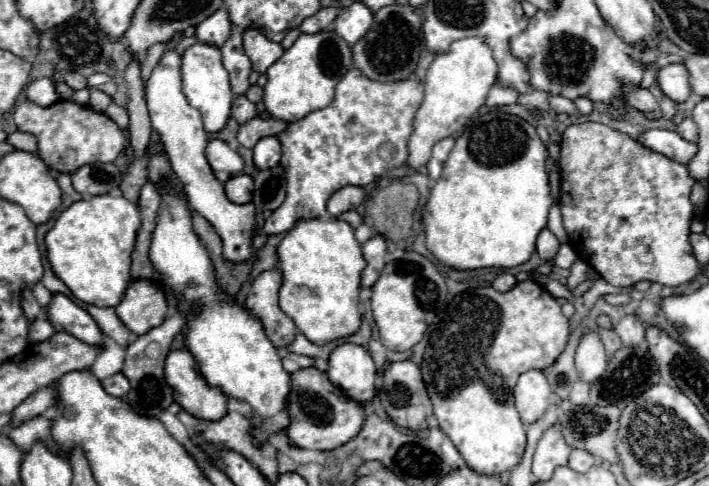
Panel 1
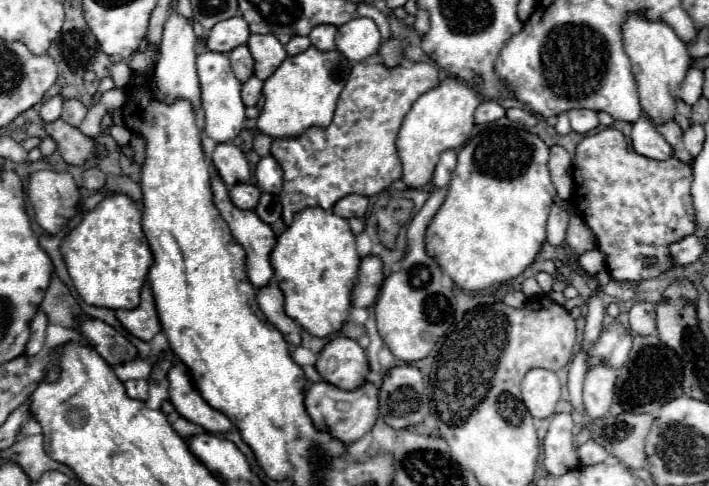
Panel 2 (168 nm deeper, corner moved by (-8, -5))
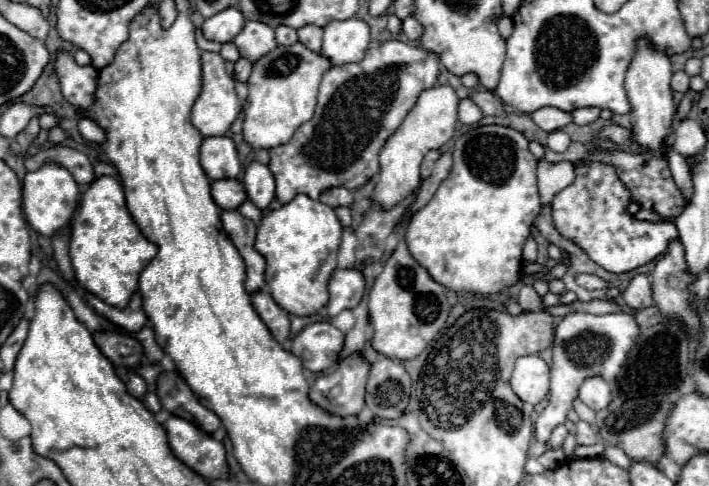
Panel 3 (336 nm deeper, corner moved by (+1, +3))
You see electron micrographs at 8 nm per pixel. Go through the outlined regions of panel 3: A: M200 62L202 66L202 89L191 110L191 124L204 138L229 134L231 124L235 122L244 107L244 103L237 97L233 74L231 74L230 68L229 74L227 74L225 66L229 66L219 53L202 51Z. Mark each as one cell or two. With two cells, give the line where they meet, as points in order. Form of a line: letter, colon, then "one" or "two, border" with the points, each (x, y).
A: one

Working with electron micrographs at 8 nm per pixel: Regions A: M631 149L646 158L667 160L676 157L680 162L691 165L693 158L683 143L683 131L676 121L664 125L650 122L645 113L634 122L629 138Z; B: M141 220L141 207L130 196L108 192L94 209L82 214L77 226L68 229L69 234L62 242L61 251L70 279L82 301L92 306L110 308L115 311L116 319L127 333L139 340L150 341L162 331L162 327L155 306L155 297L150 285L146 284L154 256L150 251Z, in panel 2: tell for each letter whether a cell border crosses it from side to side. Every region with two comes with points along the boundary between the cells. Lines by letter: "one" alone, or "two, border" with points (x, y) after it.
A: two, border (657, 125), (655, 129), (671, 147), (673, 156)
B: two, border (145, 283), (140, 290), (139, 303), (135, 307), (114, 310)

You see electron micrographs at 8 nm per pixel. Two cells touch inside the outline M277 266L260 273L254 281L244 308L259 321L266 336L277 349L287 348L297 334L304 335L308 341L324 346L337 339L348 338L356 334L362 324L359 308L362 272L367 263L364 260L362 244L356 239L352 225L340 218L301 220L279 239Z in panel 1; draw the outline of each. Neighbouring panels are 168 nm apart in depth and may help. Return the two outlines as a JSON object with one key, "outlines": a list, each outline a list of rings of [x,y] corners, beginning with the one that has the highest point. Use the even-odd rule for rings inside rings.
{"outlines":[[[[340,218],[301,220],[279,239],[277,247],[278,268],[282,271],[282,286],[279,289],[280,309],[294,321],[299,334],[308,341],[324,346],[337,339],[356,334],[362,324],[359,308],[362,272],[367,263],[364,260],[362,244],[356,239],[352,225]]],[[[278,266],[260,273],[252,281],[243,305],[252,317],[261,321],[266,336],[277,349],[289,347],[299,334],[294,321],[280,309],[279,289],[282,280],[282,271]]]]}

